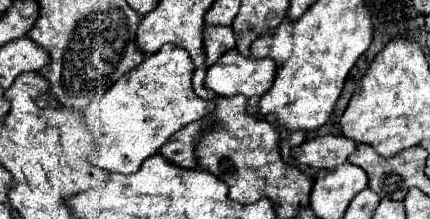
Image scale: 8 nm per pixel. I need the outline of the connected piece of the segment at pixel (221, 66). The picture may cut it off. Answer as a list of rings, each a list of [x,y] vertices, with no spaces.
[[[230,49],[208,69],[206,87],[222,97],[260,97],[270,89],[274,73],[276,67],[272,59],[250,59],[242,57],[236,49]]]

